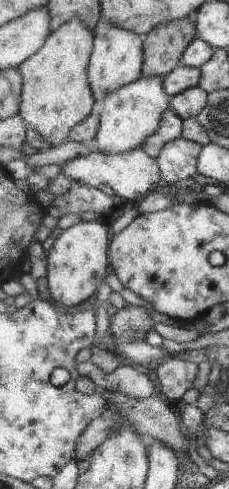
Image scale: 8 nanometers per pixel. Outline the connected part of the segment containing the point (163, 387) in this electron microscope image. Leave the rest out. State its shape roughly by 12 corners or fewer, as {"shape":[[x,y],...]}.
{"shape":[[167,358],[152,371],[161,394],[178,407],[195,387],[199,364]]}

